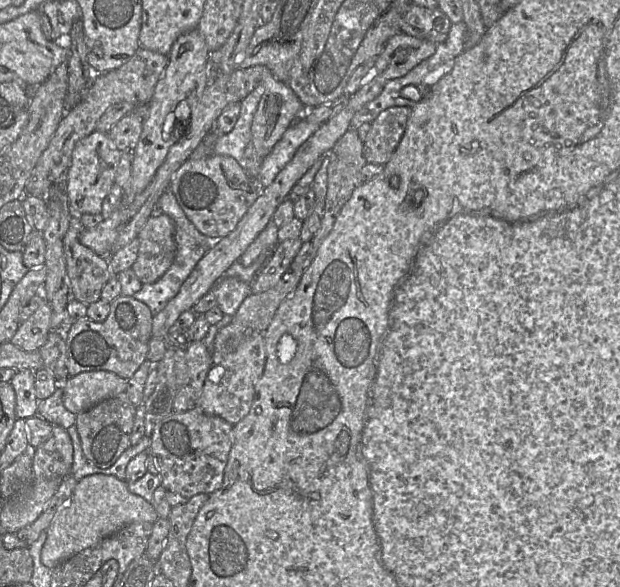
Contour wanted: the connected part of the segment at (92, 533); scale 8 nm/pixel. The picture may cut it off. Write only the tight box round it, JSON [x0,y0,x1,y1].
[41,474,158,569]

